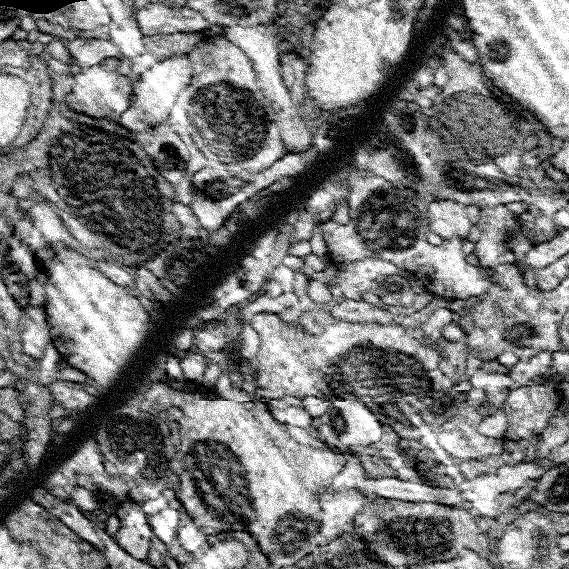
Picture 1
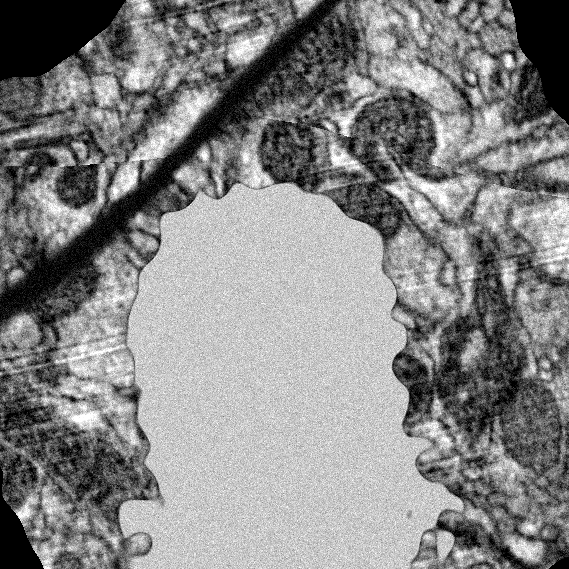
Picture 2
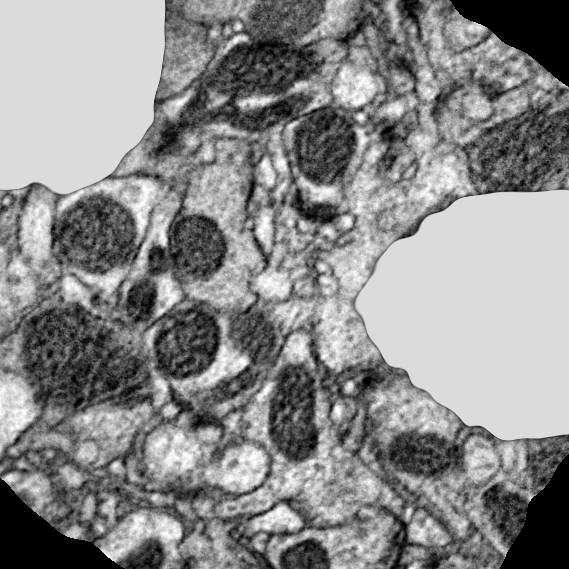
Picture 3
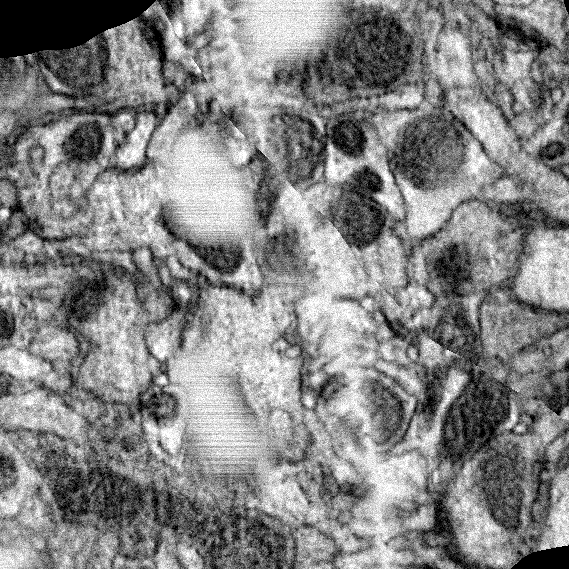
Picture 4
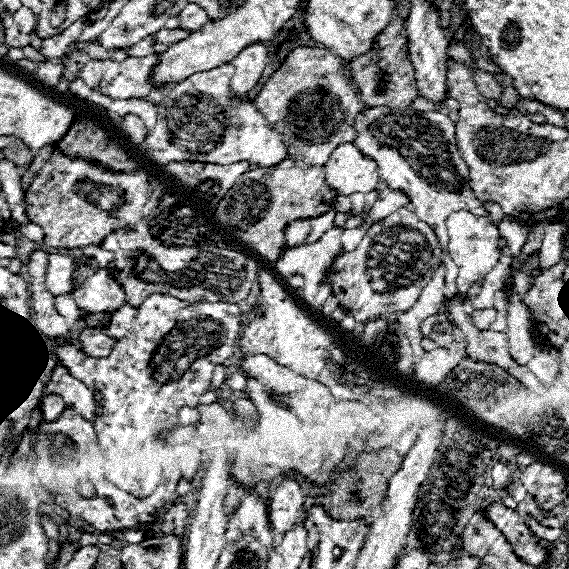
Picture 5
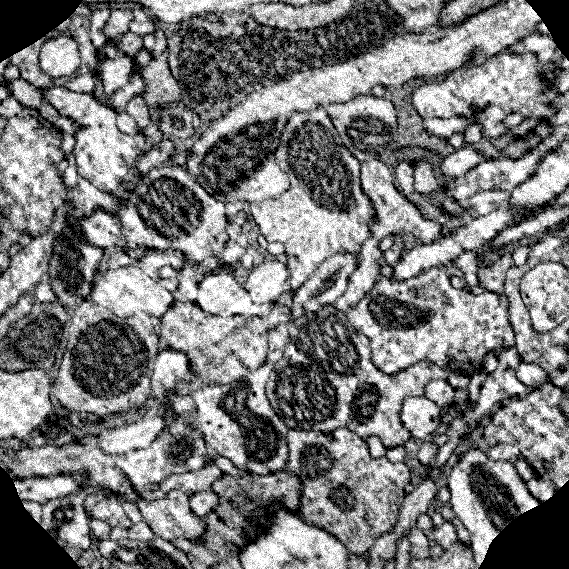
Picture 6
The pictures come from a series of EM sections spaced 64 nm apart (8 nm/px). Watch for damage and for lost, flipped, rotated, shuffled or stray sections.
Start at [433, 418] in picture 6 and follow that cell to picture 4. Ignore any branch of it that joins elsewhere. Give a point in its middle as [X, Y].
[239, 153]

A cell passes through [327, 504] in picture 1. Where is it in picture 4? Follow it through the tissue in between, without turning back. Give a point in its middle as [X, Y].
[34, 410]

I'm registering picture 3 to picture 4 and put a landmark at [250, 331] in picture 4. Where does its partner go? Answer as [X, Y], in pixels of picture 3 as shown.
[334, 310]

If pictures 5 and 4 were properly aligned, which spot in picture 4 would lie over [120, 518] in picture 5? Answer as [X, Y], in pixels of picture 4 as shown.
[20, 192]

